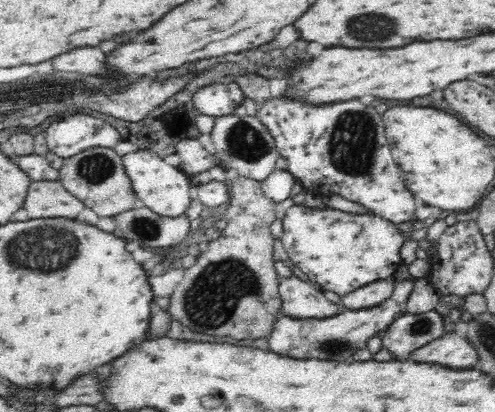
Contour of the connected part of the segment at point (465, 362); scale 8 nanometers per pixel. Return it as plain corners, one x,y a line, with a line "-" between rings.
448,332
420,347
410,355
420,363
438,363
450,369
474,369
478,363
477,349
468,339
462,339
454,332

